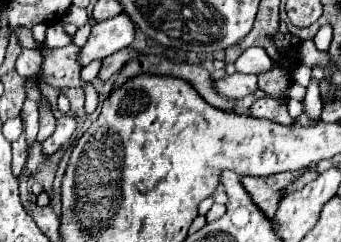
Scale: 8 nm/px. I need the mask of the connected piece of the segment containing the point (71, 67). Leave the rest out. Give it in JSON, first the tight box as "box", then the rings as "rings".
{"box":[38,44,80,88],"rings":[[[68,44],[62,48],[50,48],[44,54],[44,62],[38,74],[38,82],[54,88],[80,86],[80,66],[78,66],[78,46]]]}

